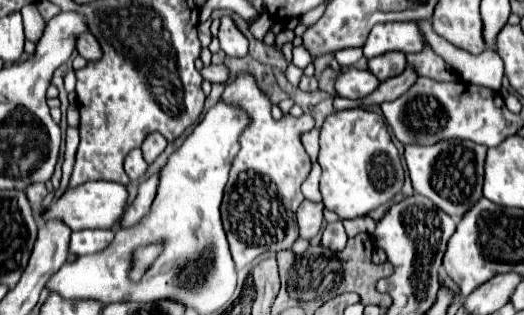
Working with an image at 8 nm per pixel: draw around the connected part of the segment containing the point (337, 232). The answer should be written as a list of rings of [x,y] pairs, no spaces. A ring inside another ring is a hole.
[[[341,220],[325,226],[321,244],[323,244],[325,248],[329,248],[329,250],[335,250],[335,252],[341,250],[341,248],[345,248],[345,244],[347,244],[347,234],[345,234],[345,228],[343,228],[343,222],[341,222]]]

